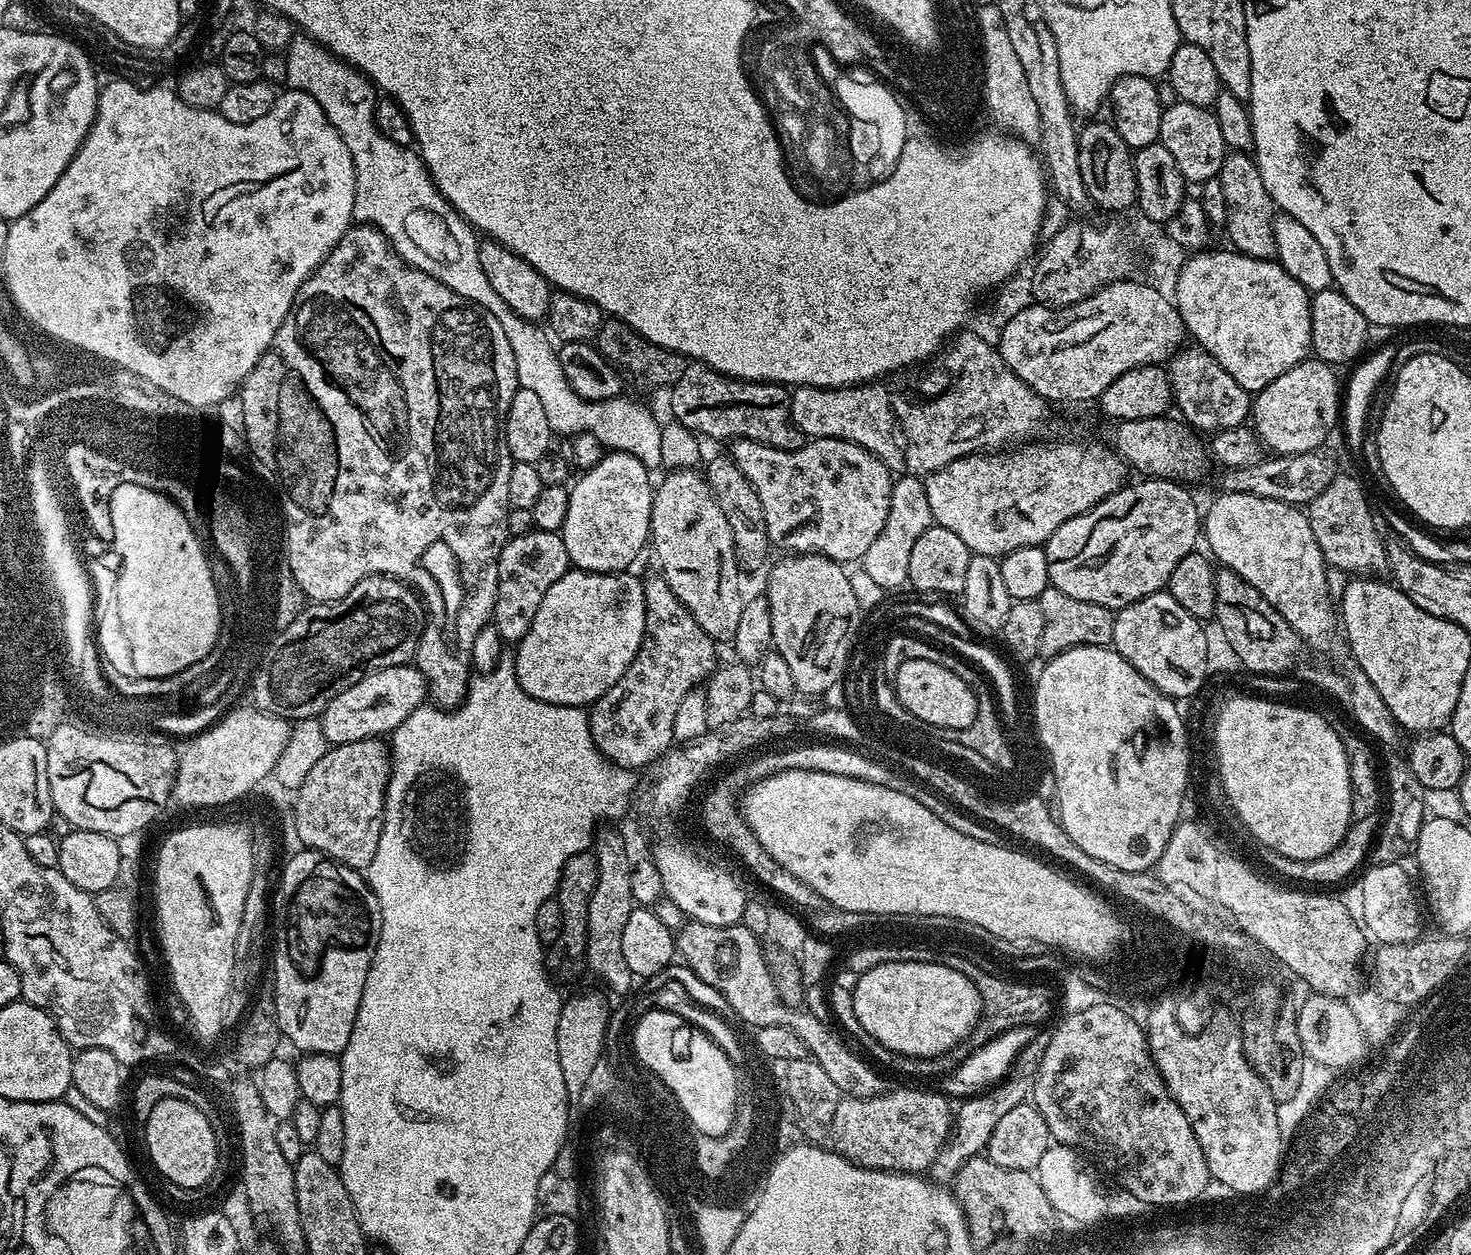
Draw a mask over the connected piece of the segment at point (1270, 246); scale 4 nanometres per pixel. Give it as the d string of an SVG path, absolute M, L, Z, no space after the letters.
M1229 151L1218 178L1222 182L1222 194L1226 194L1226 231L1232 239L1231 247L1250 258L1276 260L1274 222L1278 209L1266 190L1266 182L1262 182L1255 159L1246 152Z

